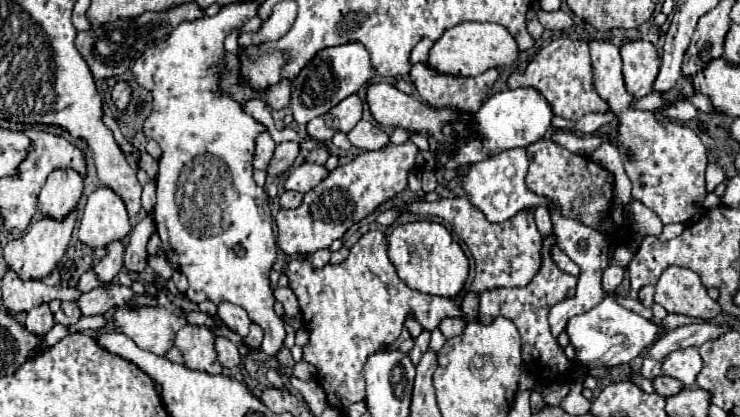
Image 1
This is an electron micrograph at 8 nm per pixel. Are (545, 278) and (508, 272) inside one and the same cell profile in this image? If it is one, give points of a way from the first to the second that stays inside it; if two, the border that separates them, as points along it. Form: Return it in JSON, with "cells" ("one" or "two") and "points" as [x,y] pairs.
{"cells":"two","points":[[477,322],[479,294],[481,292],[500,287],[526,287],[536,276],[541,265],[540,253],[543,237]]}

